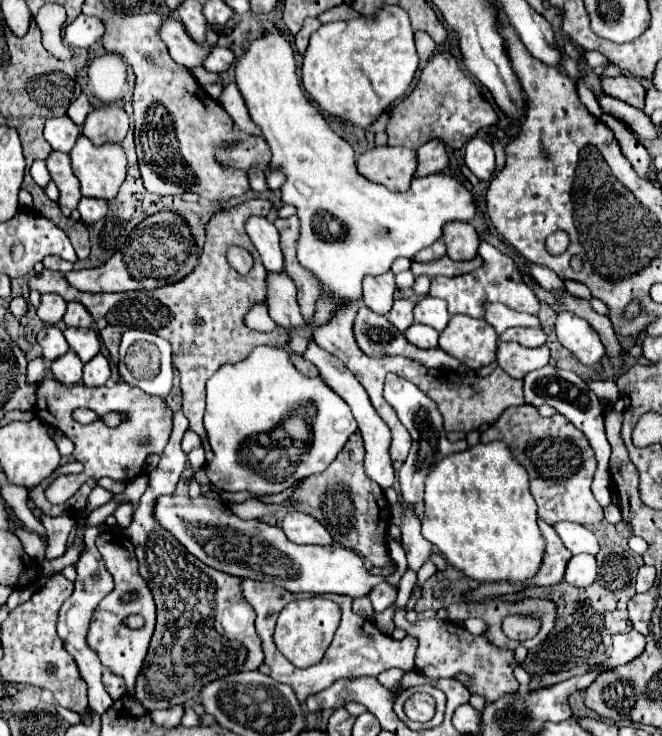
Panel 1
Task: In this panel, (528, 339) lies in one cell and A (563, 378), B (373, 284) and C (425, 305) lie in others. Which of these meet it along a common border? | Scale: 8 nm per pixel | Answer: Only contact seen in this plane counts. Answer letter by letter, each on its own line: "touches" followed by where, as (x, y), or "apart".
A: apart
B: apart
C: apart

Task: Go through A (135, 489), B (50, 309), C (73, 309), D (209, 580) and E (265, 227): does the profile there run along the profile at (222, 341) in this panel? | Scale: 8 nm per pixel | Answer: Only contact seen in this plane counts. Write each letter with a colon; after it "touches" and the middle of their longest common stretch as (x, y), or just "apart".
A: apart
B: touches (57, 293)
C: touches (84, 308)
D: touches (186, 418)
E: touches (252, 241)

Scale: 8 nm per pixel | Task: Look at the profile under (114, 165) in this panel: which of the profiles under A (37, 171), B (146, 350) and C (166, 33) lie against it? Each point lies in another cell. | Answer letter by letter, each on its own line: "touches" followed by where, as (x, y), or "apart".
A: apart
B: apart
C: apart

